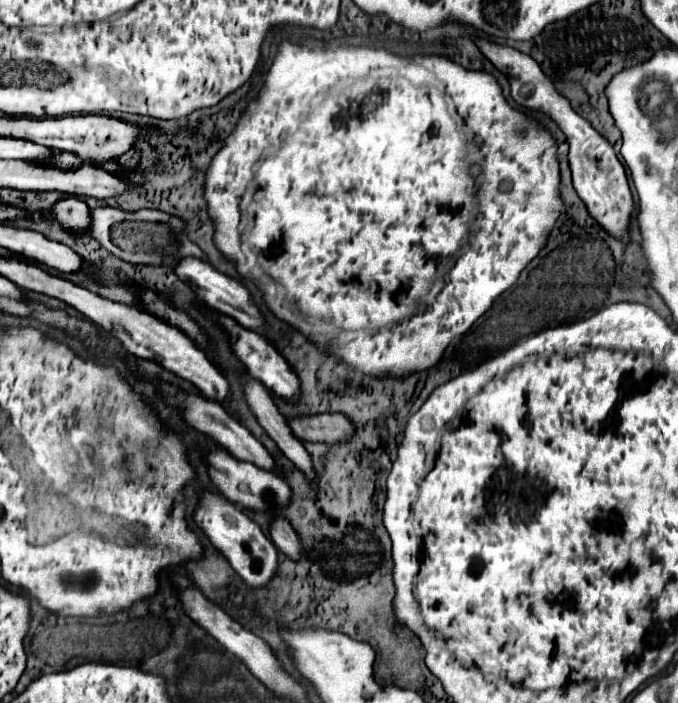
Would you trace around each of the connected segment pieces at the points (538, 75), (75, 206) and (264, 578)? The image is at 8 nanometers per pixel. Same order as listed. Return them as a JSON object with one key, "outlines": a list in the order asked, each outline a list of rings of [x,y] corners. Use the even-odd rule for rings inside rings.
{"outlines":[[[[475,39],[475,45],[483,51],[483,55],[499,69],[507,75],[509,85],[511,85],[511,97],[523,107],[531,109],[531,111],[541,111],[547,117],[551,117],[561,131],[567,137],[569,143],[569,167],[573,173],[573,187],[577,191],[577,195],[581,197],[581,201],[587,205],[589,215],[617,241],[621,241],[623,245],[627,245],[631,241],[629,237],[629,219],[633,213],[633,197],[627,185],[627,177],[625,177],[625,169],[619,163],[611,143],[597,133],[589,121],[585,121],[581,115],[577,115],[571,107],[571,103],[555,89],[555,85],[545,77],[545,73],[541,71],[541,67],[537,65],[537,61],[533,61],[529,55],[523,55],[517,49],[505,47],[505,45],[497,45],[485,39]]],[[[69,197],[69,199],[61,199],[55,203],[53,207],[53,217],[69,231],[73,233],[83,233],[85,231],[85,225],[89,221],[89,207],[75,199],[75,197]]],[[[205,493],[199,505],[199,511],[195,511],[193,519],[197,525],[207,533],[211,543],[227,557],[235,573],[253,589],[265,587],[271,583],[275,571],[277,571],[277,549],[269,537],[263,535],[261,527],[251,521],[237,505],[229,503],[223,497]]]]}

